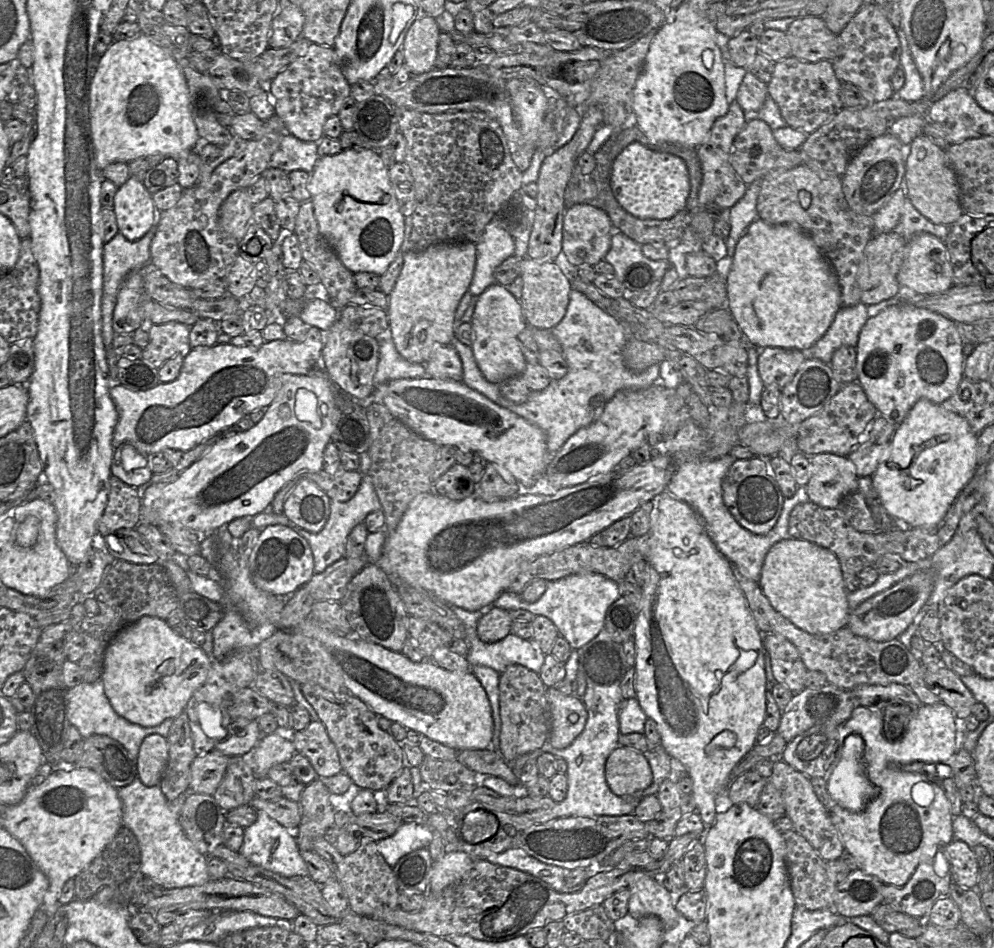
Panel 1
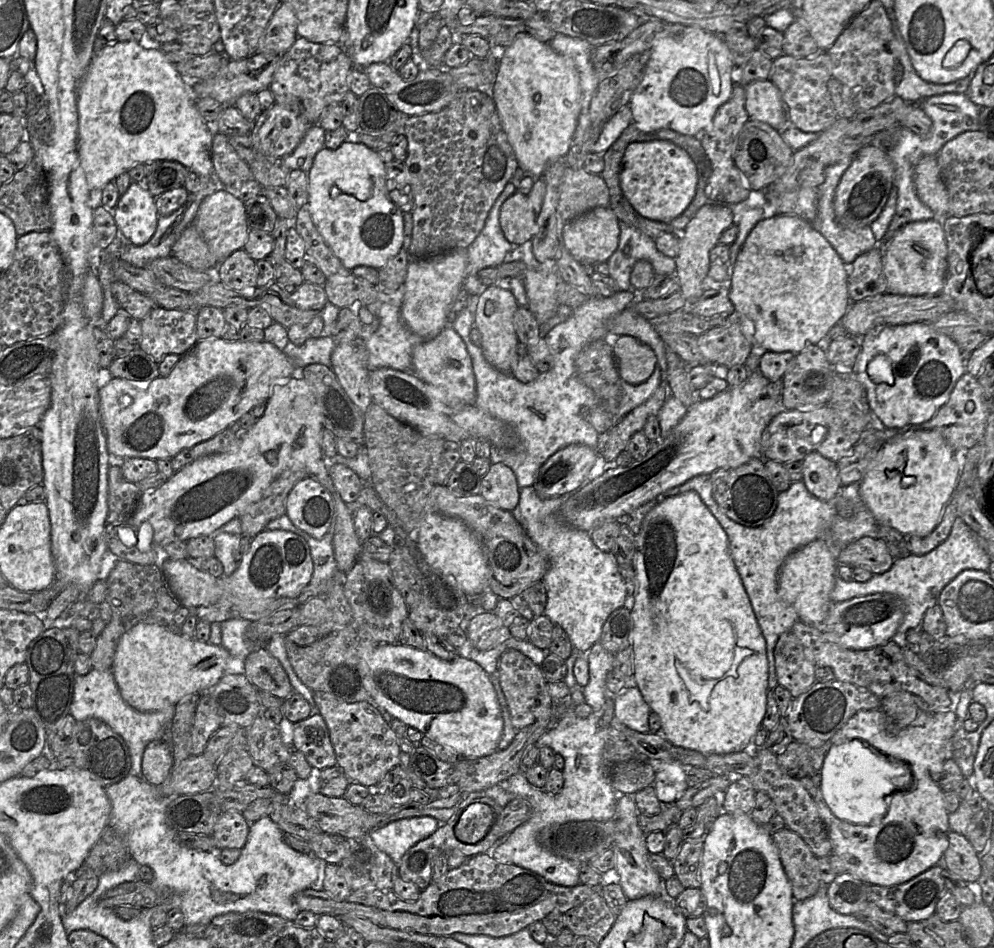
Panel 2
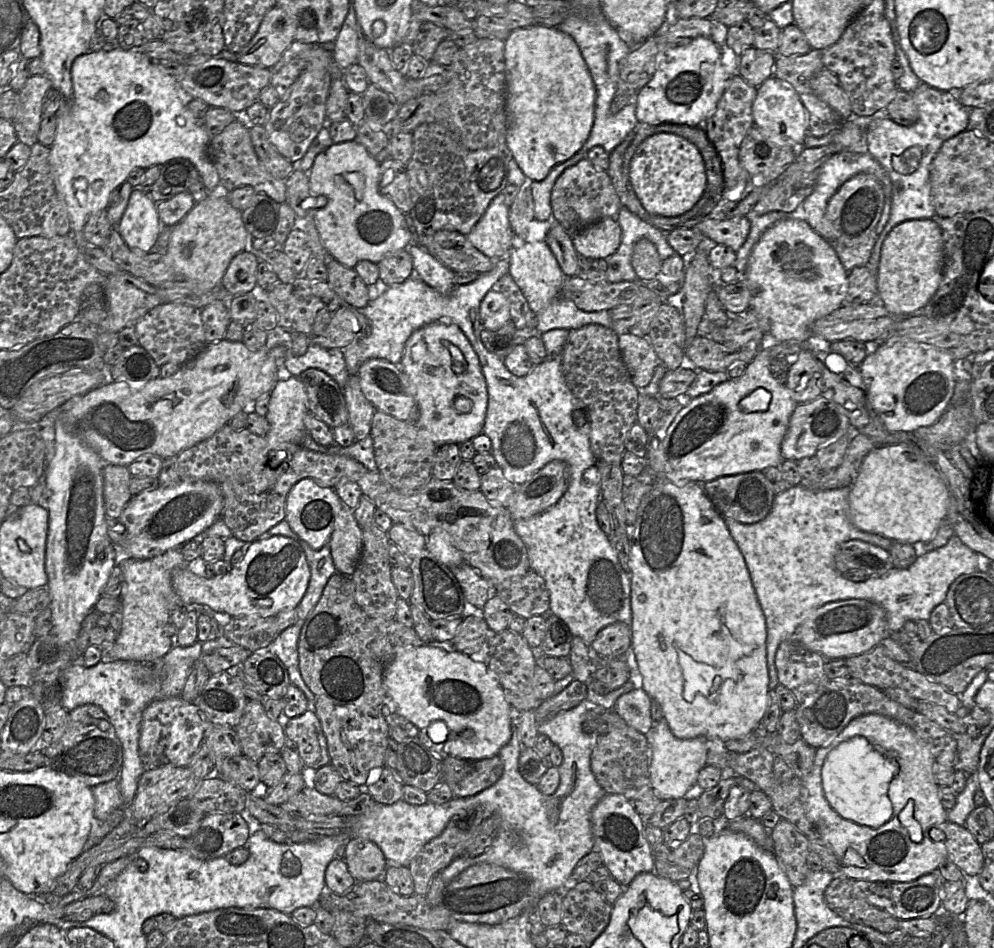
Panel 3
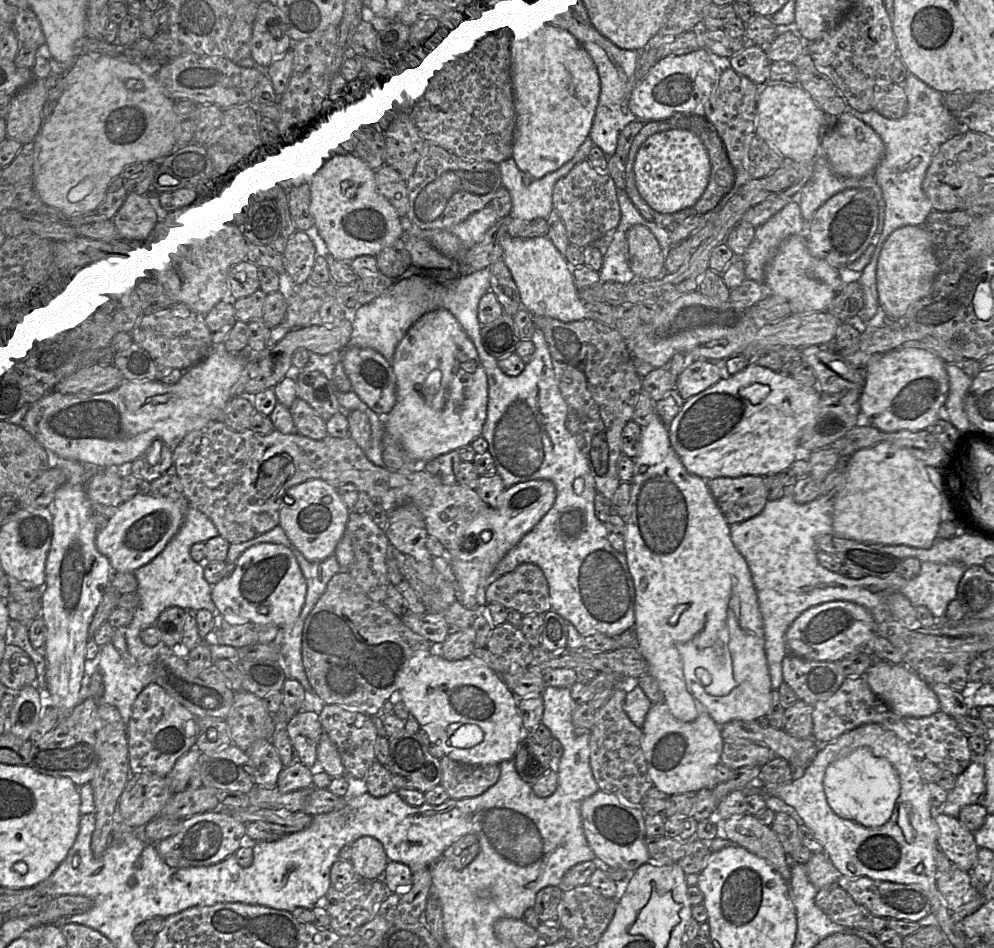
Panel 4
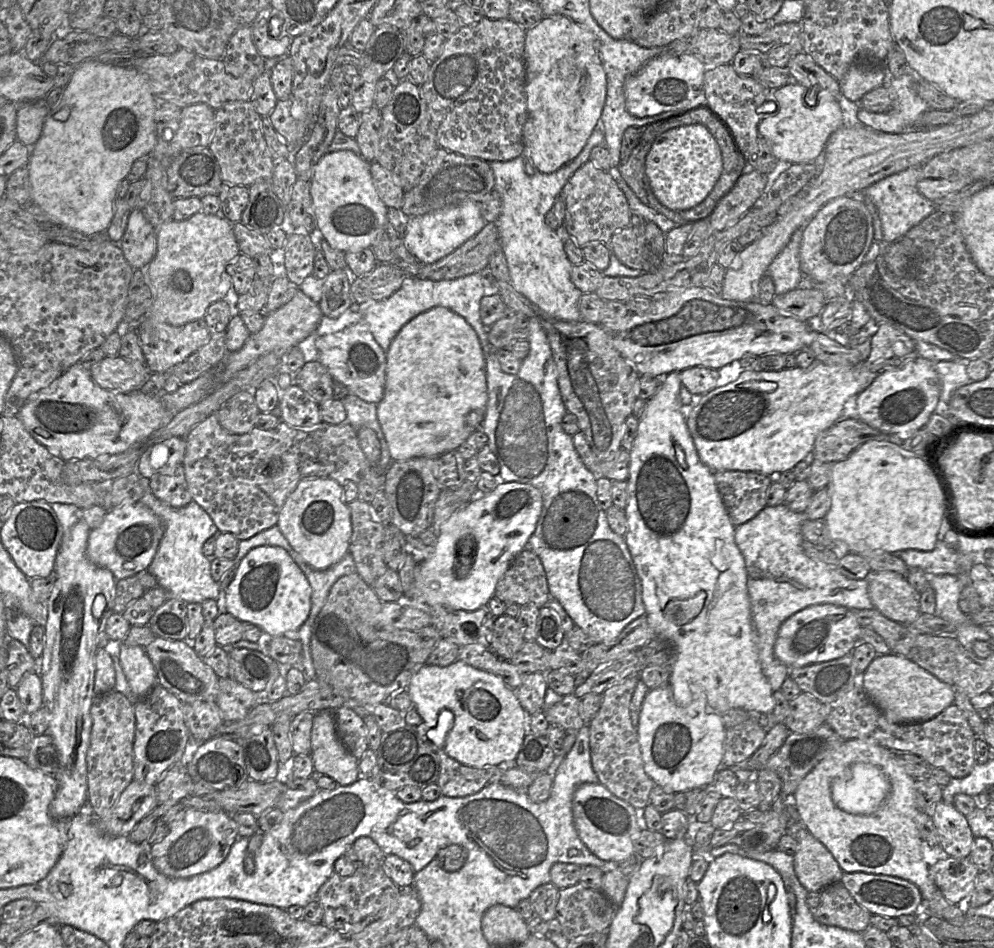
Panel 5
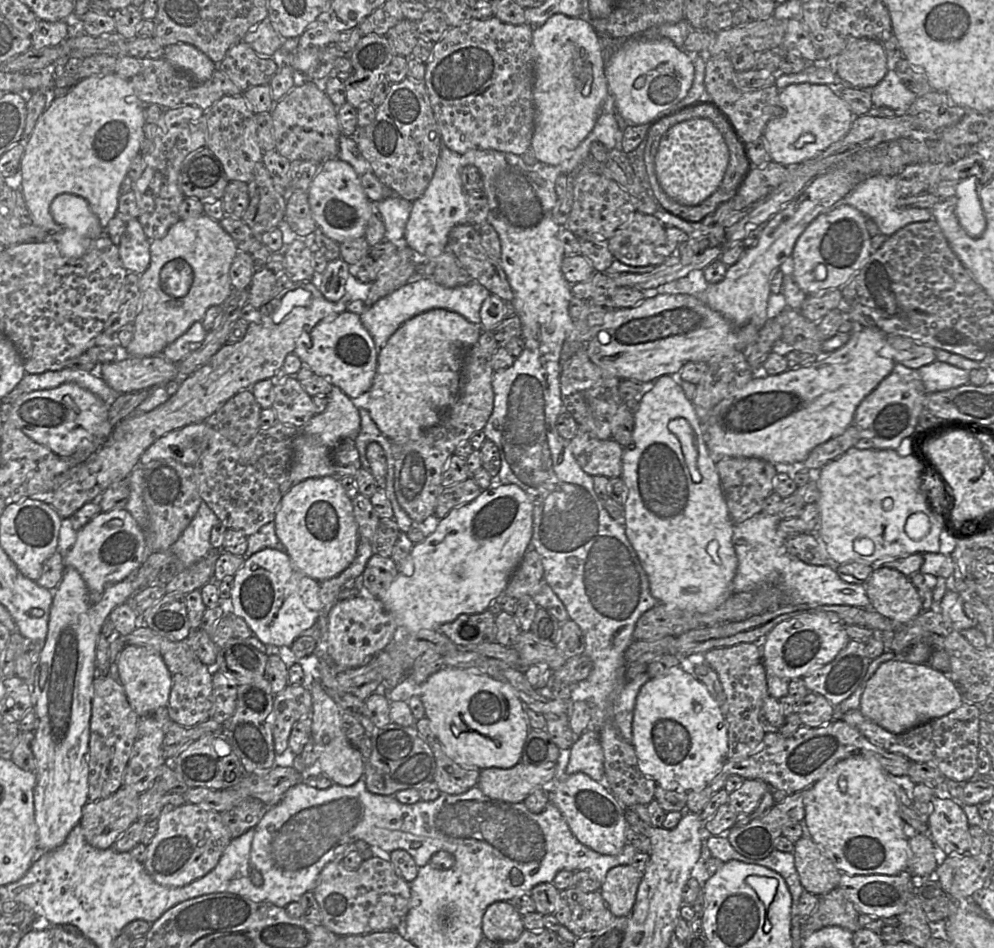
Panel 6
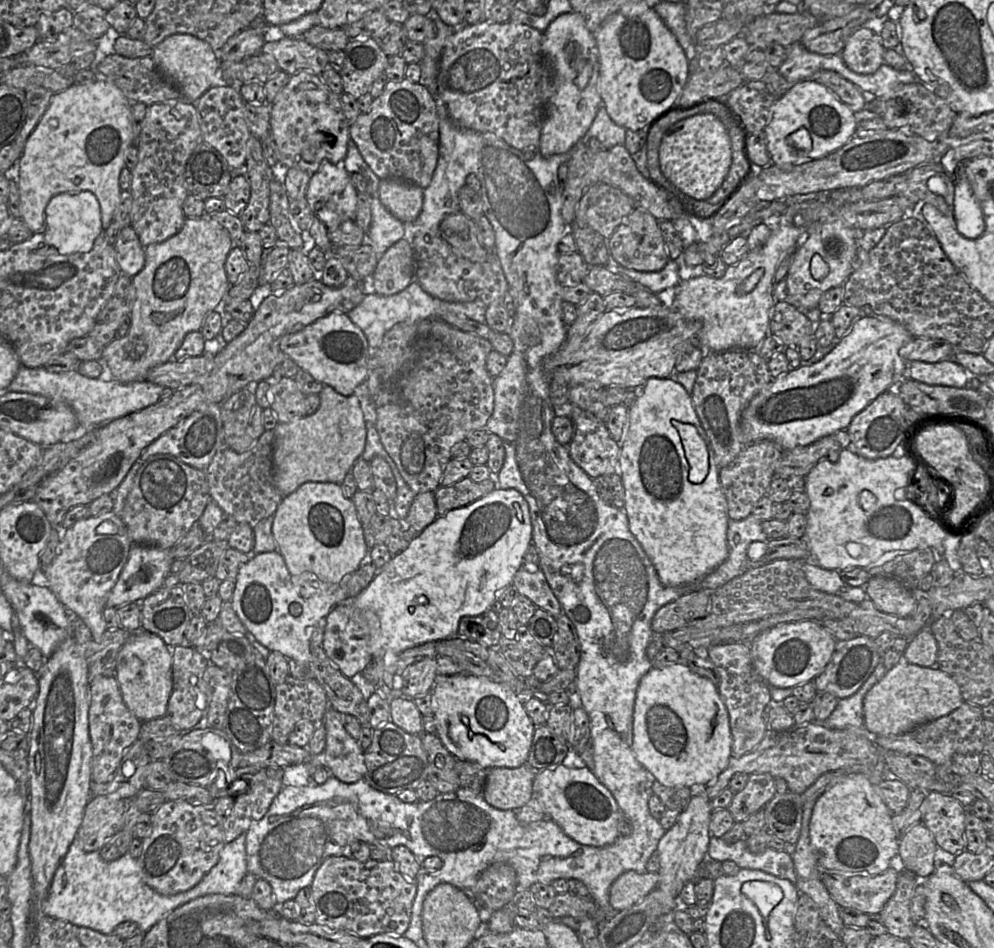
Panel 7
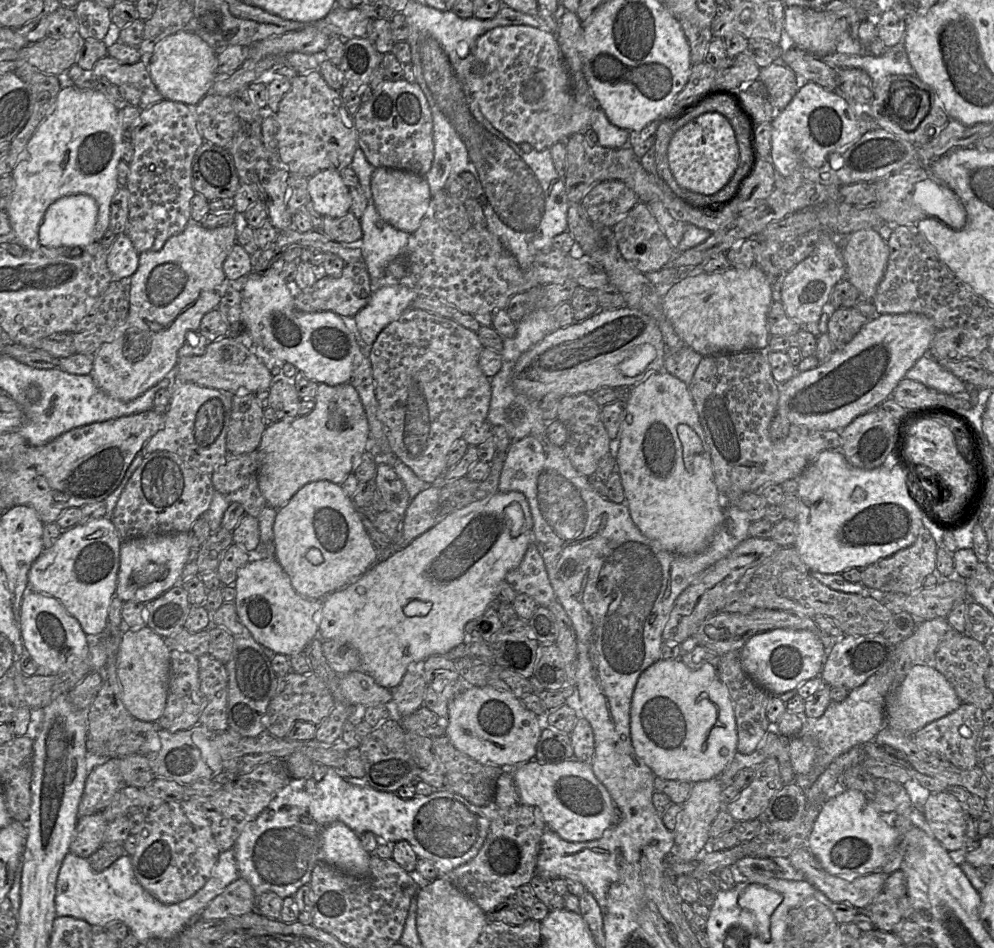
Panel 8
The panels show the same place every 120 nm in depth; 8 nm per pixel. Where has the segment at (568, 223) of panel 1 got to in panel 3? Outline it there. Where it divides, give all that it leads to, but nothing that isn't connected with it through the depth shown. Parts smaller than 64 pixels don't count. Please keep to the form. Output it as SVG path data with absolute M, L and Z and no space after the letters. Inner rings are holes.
M606 217L572 236L576 252L588 259L605 259L621 243L621 227L616 217Z

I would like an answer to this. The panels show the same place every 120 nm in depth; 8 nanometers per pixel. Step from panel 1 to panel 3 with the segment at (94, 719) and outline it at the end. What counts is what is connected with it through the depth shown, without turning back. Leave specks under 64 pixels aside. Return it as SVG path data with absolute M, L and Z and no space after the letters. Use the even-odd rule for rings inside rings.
M197 641L188 647L172 648L156 664L128 660L100 661L92 667L71 664L62 672L60 676L62 689L60 705L68 712L84 704L97 705L108 716L123 747L123 764L118 777L123 807L114 811L105 821L95 818L95 829L98 829L96 838L99 839L99 843L125 818L125 809L131 806L137 791L138 780L146 770L139 754L140 728L144 709L156 700L181 697L188 672L193 663L202 655L201 645L202 642ZM144 665L157 666L161 678L146 679Z

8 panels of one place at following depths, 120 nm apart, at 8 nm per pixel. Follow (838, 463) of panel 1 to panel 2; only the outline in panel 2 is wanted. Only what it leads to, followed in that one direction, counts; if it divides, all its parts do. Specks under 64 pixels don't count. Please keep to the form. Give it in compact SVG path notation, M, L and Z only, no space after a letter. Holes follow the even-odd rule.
M817 451L802 460L802 472L807 490L822 501L832 500L842 488L837 464Z

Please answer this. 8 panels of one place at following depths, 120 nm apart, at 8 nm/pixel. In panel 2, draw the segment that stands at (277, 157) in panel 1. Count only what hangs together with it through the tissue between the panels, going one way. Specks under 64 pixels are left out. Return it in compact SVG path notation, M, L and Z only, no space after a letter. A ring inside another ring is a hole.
M319 124L311 125L294 151L282 157L289 170L301 170L308 174L315 155L324 147L325 130Z

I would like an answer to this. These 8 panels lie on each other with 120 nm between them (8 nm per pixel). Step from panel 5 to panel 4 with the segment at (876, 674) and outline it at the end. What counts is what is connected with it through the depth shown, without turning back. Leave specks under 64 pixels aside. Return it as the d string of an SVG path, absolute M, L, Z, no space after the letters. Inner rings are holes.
M875 661L863 677L873 693L899 715L920 718L931 716L940 710L939 700L929 684L903 664Z

